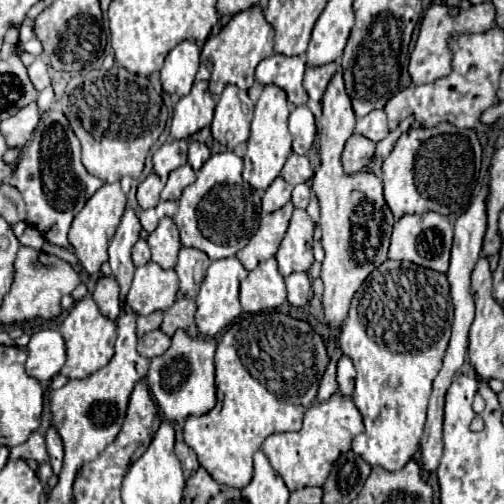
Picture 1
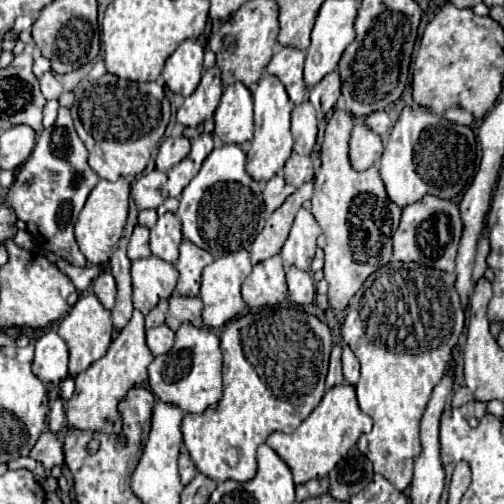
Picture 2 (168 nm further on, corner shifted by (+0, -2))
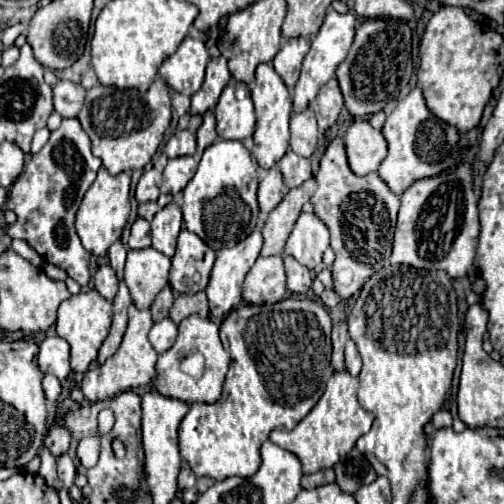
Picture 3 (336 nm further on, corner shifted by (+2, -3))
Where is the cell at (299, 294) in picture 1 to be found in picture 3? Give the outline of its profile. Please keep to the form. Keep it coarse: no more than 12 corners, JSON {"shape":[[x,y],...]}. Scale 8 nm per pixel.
{"shape":[[293,257],[285,259],[287,289],[293,295],[307,295],[311,273]]}

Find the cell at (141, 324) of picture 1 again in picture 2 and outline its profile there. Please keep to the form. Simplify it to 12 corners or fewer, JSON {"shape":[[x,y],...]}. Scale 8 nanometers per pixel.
{"shape":[[167,300],[145,316],[145,326],[155,328],[165,322]]}

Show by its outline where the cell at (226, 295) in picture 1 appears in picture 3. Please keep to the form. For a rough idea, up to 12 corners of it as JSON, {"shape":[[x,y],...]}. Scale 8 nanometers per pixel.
{"shape":[[261,231],[217,253],[205,287],[211,317],[241,303],[243,279],[263,247]]}

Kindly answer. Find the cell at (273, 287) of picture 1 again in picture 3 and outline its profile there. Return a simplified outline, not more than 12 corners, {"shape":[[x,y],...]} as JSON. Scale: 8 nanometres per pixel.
{"shape":[[259,257],[243,281],[243,301],[285,297],[283,257]]}

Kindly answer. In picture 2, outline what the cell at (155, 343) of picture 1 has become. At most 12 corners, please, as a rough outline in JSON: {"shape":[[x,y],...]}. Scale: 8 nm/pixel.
{"shape":[[167,324],[147,330],[155,356],[171,350],[175,332]]}

